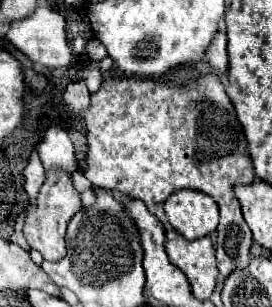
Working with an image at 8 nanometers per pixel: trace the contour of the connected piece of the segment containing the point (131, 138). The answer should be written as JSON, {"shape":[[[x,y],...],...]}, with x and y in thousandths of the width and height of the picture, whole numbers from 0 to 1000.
{"shape":[[[754,248],[732,267],[688,280],[592,274],[570,261],[511,254],[401,254],[371,287],[335,306],[335,345],[305,365],[320,404],[320,554],[313,573],[342,606],[438,619],[482,645],[518,645],[540,671],[607,658],[636,625],[710,612],[768,632],[813,691],[805,717],[805,775],[798,775],[798,945],[827,912],[827,893],[849,879],[901,873],[915,860],[915,808],[930,795],[923,749],[901,730],[886,671],[871,645],[849,645],[849,625],[871,599],[930,599],[930,521],[908,502],[908,450],[893,410],[879,404],[857,339],[827,300],[827,280],[790,248]]]}

